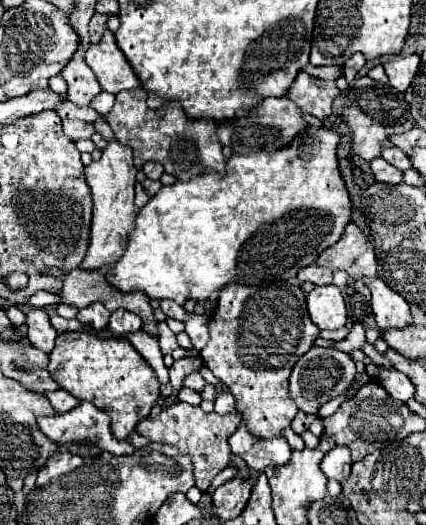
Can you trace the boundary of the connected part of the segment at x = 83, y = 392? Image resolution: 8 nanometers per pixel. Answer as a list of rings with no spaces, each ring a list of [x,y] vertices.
[[[61,333],[55,349],[49,353],[51,379],[77,397],[79,401],[91,401],[111,417],[111,431],[115,439],[127,439],[135,425],[149,415],[159,399],[159,381],[145,359],[137,355],[129,341],[97,339],[89,333]]]

